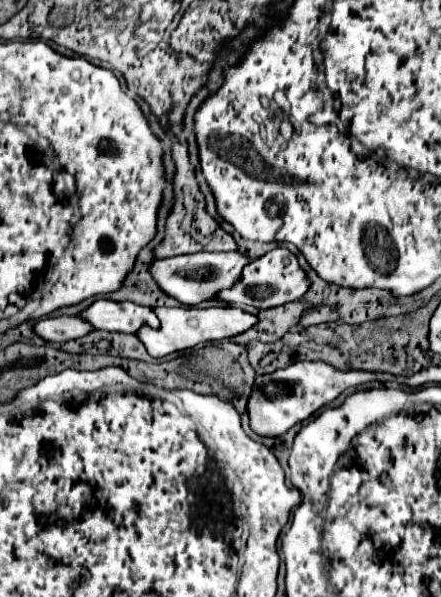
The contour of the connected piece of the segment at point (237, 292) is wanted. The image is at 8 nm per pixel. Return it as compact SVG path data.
M275 248L275 250L267 252L265 256L251 260L243 268L241 280L237 280L237 284L233 284L233 288L221 290L217 294L217 298L237 304L237 306L253 306L253 308L261 310L261 308L273 308L273 306L283 306L287 302L295 302L307 292L307 288L309 288L309 280L305 276L305 272L301 270L301 266L297 264L297 256L291 254L287 248Z

